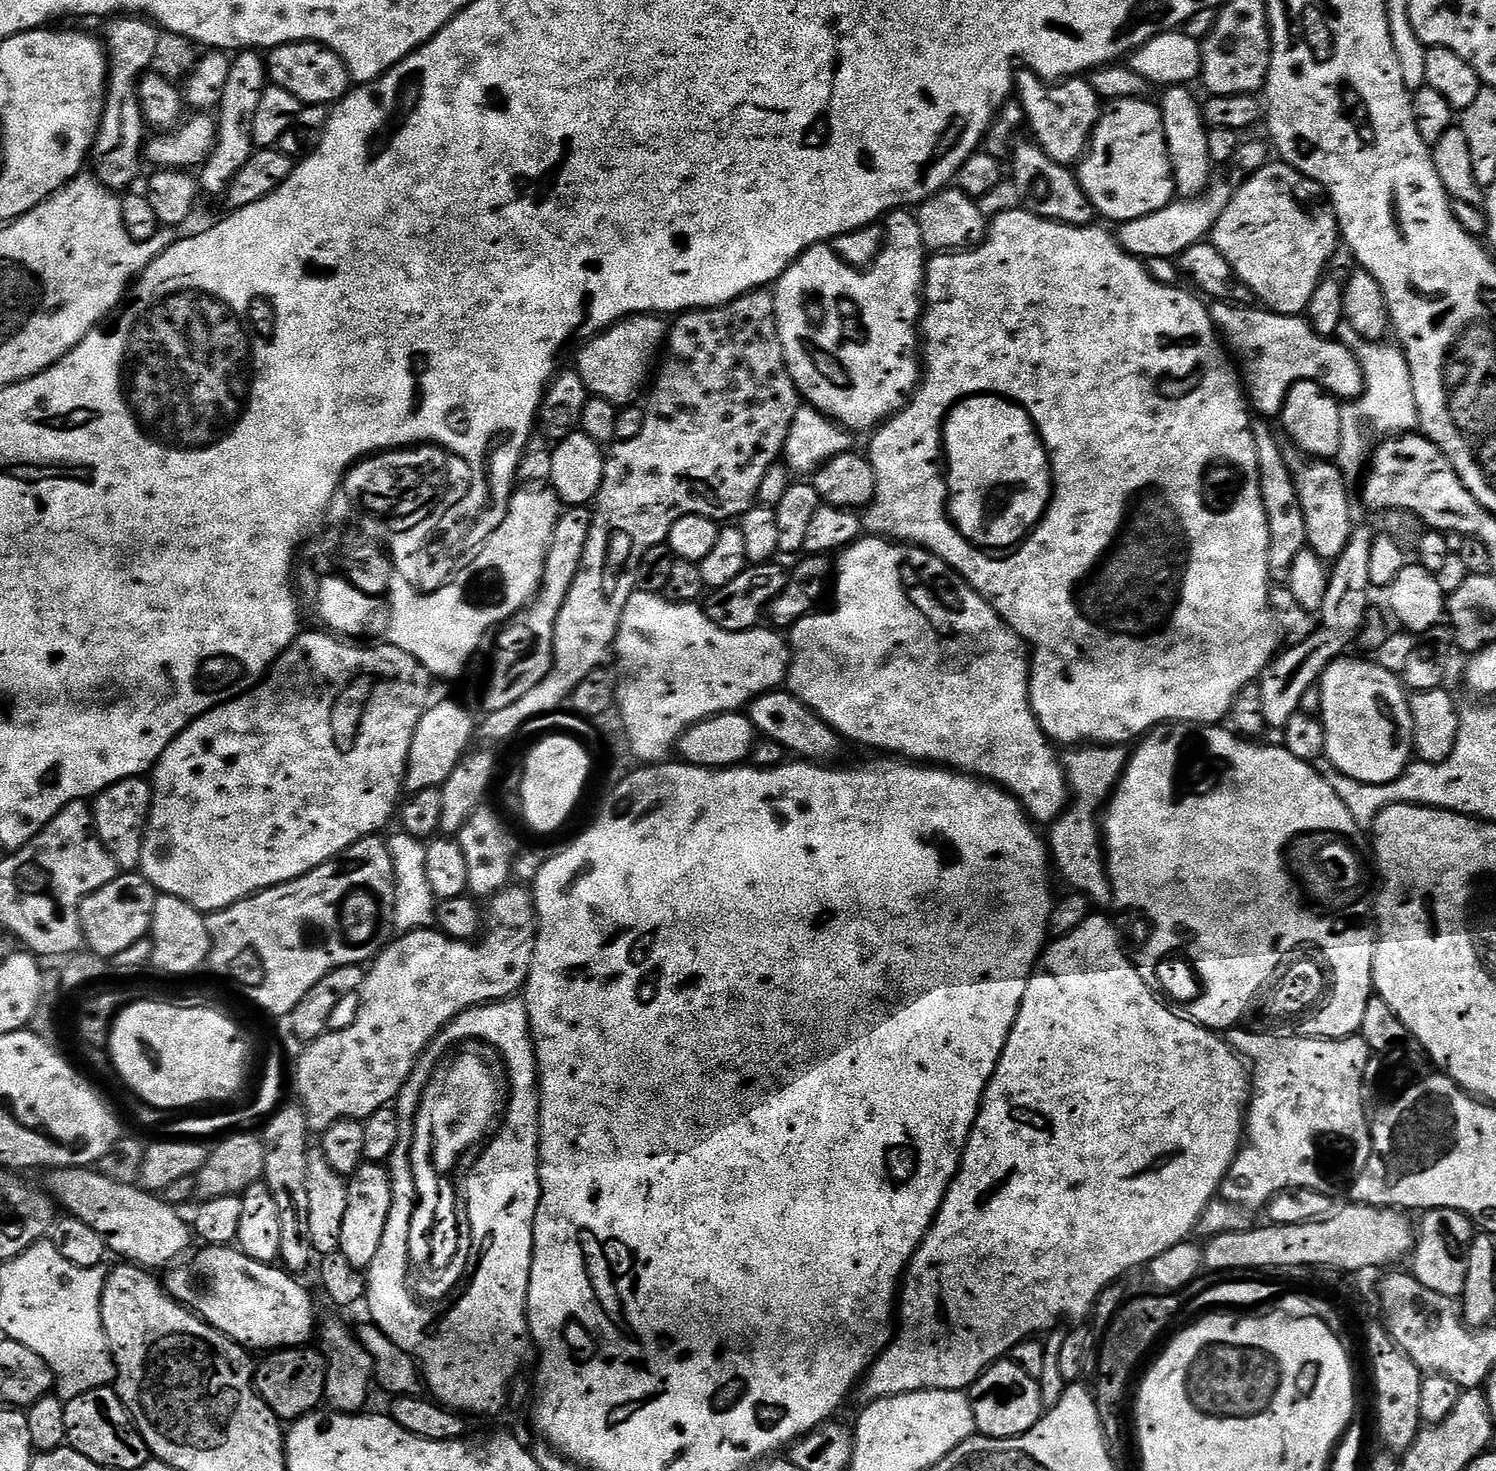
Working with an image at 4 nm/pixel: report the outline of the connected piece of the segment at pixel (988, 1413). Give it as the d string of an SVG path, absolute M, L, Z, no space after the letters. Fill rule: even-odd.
M1001 1358L990 1365L972 1385L970 1399L977 1433L990 1438L1014 1438L1026 1434L1045 1411L1039 1383L1011 1358Z

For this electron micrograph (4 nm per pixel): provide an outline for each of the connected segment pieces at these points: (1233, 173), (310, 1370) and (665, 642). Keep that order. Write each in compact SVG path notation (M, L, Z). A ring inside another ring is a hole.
M1245 139L1236 151L1234 166L1228 166L1223 169L1221 174L1213 175L1207 190L1200 196L1189 198L1176 198L1172 203L1162 206L1154 214L1146 214L1142 218L1123 221L1119 225L1120 229L1115 229L1114 235L1130 255L1138 260L1147 261L1150 258L1166 258L1167 260L1179 258L1190 246L1207 241L1212 234L1212 227L1222 218L1222 210L1230 206L1230 198L1240 189L1246 177L1252 176L1262 166L1269 163L1268 156L1269 145L1263 144L1260 140Z
M316 1346L281 1348L267 1353L264 1361L254 1368L254 1387L266 1406L282 1422L295 1422L317 1411L325 1403L328 1359Z
M635 591L632 597L626 602L624 613L620 619L620 629L616 635L614 645L614 660L620 663L618 671L618 683L616 685L616 698L620 709L620 717L624 719L626 734L632 744L632 754L637 761L651 766L657 762L664 762L669 759L668 751L673 751L674 745L679 741L681 734L690 726L702 722L711 716L717 716L723 712L738 712L747 709L754 698L758 698L764 692L771 692L779 689L785 683L788 675L788 665L792 662L792 650L787 639L784 640L779 631L773 630L768 626L757 626L745 632L731 632L722 630L722 626L714 626L710 618L704 613L703 607L699 603L695 604L675 604L668 599L667 595L655 592Z

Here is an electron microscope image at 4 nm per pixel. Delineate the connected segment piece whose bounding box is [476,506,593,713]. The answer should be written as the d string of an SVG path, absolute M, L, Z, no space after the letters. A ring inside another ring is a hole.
M572 506L561 515L560 521L548 543L548 553L544 563L544 579L540 582L540 591L535 600L524 611L513 616L499 629L496 640L496 653L492 656L492 665L488 668L488 677L480 684L476 696L484 707L485 713L503 710L522 698L531 688L538 686L542 678L552 668L554 650L554 626L566 594L578 574L586 542L590 538L593 509L588 506Z

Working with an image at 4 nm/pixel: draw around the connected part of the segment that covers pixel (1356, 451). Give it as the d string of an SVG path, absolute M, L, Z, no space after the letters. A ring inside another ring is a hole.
M1348 321L1339 324L1336 336L1359 358L1364 368L1364 395L1340 404L1340 446L1334 459L1349 477L1359 477L1374 450L1374 434L1412 434L1421 427L1418 402L1414 402L1414 382L1403 348L1395 343L1364 339Z

